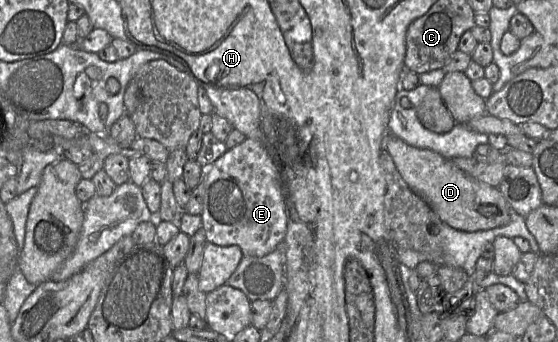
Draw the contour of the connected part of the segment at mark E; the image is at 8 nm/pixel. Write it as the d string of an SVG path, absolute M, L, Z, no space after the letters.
M246 138L206 168L203 176L203 211L200 216L208 243L236 245L242 250L243 256L263 257L283 245L288 226L283 188L279 172L260 142Z

